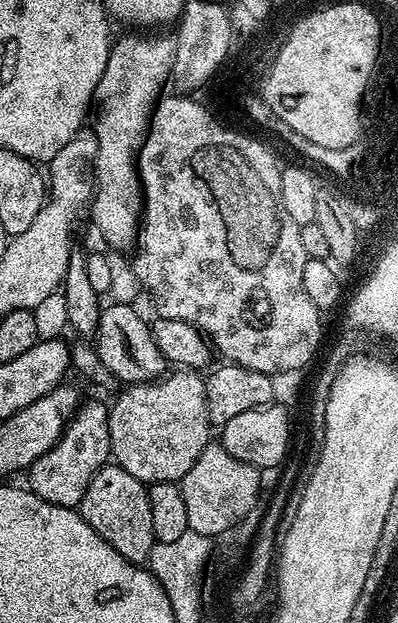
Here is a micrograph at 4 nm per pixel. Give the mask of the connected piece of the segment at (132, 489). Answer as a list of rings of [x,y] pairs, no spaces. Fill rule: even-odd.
[[[115,465],[99,467],[86,485],[86,493],[82,497],[78,508],[80,515],[122,557],[126,557],[130,563],[147,564],[148,554],[157,543],[154,537],[154,525],[150,518],[150,497],[148,487],[138,477],[130,477],[126,469]]]

